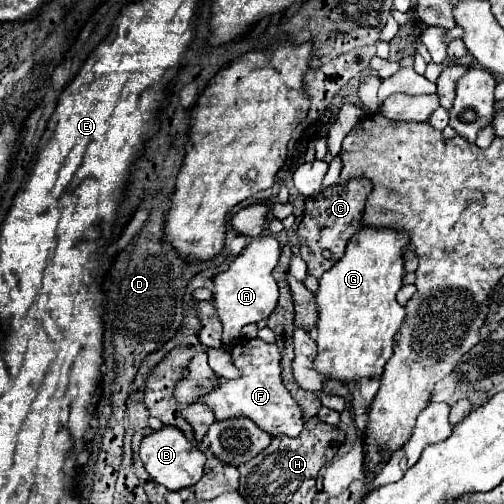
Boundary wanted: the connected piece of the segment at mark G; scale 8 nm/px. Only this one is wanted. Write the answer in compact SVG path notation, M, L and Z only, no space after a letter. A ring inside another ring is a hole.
M362 227L348 241L344 257L320 277L320 289L316 293L318 301L318 357L314 369L330 379L340 379L346 383L358 383L364 377L380 377L386 361L392 357L394 335L402 325L404 307L398 305L396 293L402 287L404 277L404 255L408 251L408 233L400 229L374 229Z

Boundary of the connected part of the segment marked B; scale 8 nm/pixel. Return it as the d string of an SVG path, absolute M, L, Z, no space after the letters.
M162 427L160 431L152 431L150 435L146 435L140 445L140 457L152 479L164 485L168 491L180 491L184 487L196 485L204 473L204 463L206 463L206 455L200 449L196 449L182 435L182 431L174 427Z

